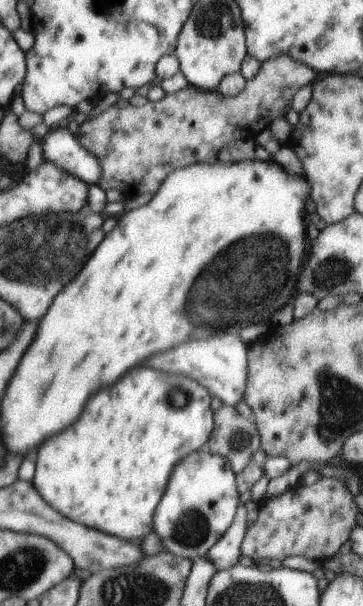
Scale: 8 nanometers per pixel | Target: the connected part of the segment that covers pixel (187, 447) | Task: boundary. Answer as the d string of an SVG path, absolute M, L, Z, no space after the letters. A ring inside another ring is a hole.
M133 368L111 384L111 388L103 388L97 396L87 400L81 424L77 420L73 428L65 428L37 448L31 483L40 497L65 518L124 541L142 539L153 531L154 512L165 492L172 468L190 452L205 448L210 439L216 423L216 414L211 411L212 397L198 380L188 376Z

